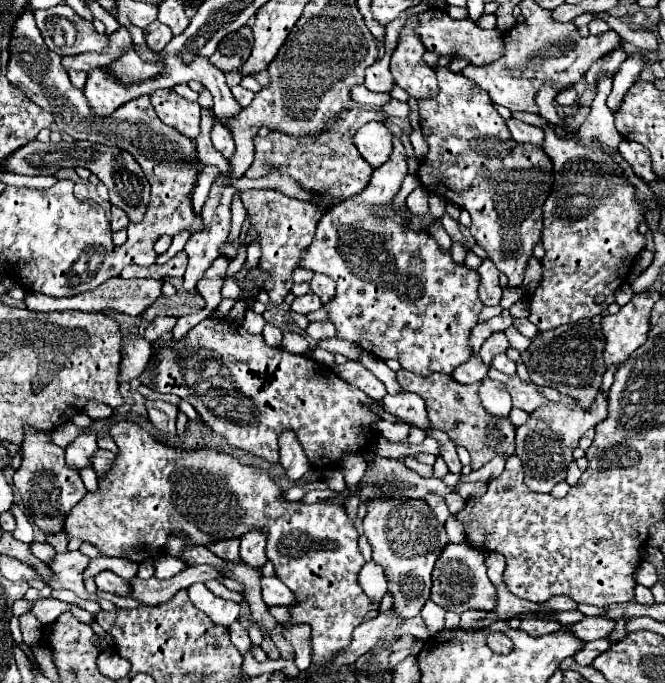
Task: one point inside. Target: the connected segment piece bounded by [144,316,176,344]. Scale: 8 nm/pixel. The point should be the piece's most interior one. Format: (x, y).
(158, 326)

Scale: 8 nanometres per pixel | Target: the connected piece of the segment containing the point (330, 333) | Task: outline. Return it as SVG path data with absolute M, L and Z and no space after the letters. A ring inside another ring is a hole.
M326 320L326 322L312 322L306 332L308 332L316 342L338 336L338 334L336 334L336 328L334 328L334 324L332 324L330 320Z

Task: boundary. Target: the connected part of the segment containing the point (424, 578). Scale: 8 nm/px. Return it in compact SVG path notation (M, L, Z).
M372 498L366 504L366 518L364 518L364 534L368 536L374 560L384 568L388 578L388 592L394 596L394 608L400 612L402 618L410 618L420 614L424 602L430 596L430 574L432 568L440 556L440 552L446 548L448 534L444 530L444 524L440 524L432 512L432 508L424 500L412 500L412 498Z

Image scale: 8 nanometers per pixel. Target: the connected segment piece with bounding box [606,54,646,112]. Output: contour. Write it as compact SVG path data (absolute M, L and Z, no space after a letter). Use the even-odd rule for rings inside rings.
M632 54L624 60L624 64L620 66L620 70L614 74L614 86L612 86L612 92L606 100L610 112L618 112L620 110L620 104L628 92L628 88L638 80L640 72L644 70L644 64L646 64L646 56L644 54Z

